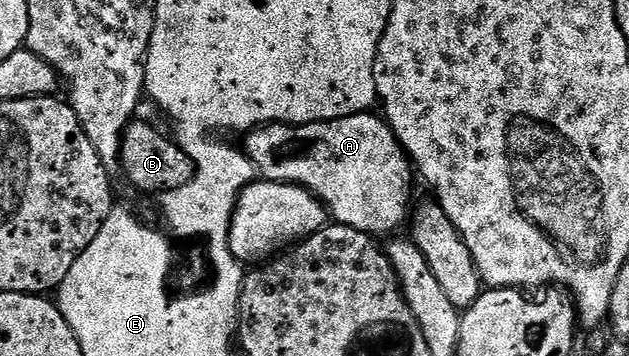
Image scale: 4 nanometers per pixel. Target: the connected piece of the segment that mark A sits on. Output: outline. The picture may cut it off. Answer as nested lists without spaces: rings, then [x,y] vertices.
[[[363,111],[325,123],[269,123],[266,127],[256,127],[247,132],[243,139],[242,150],[250,157],[261,180],[269,183],[293,183],[295,187],[306,188],[328,208],[328,214],[335,222],[373,237],[395,236],[399,232],[396,230],[403,223],[405,226],[409,222],[410,208],[414,203],[414,164],[408,158],[404,146],[396,140],[388,120],[379,114]]]

